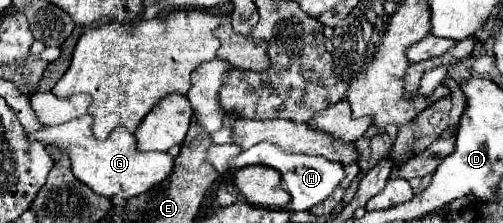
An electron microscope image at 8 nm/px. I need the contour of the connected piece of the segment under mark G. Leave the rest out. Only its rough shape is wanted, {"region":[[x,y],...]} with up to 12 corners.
{"region":[[93,118],[27,134],[63,150],[77,180],[101,196],[133,198],[167,178],[173,156],[139,152]]}

